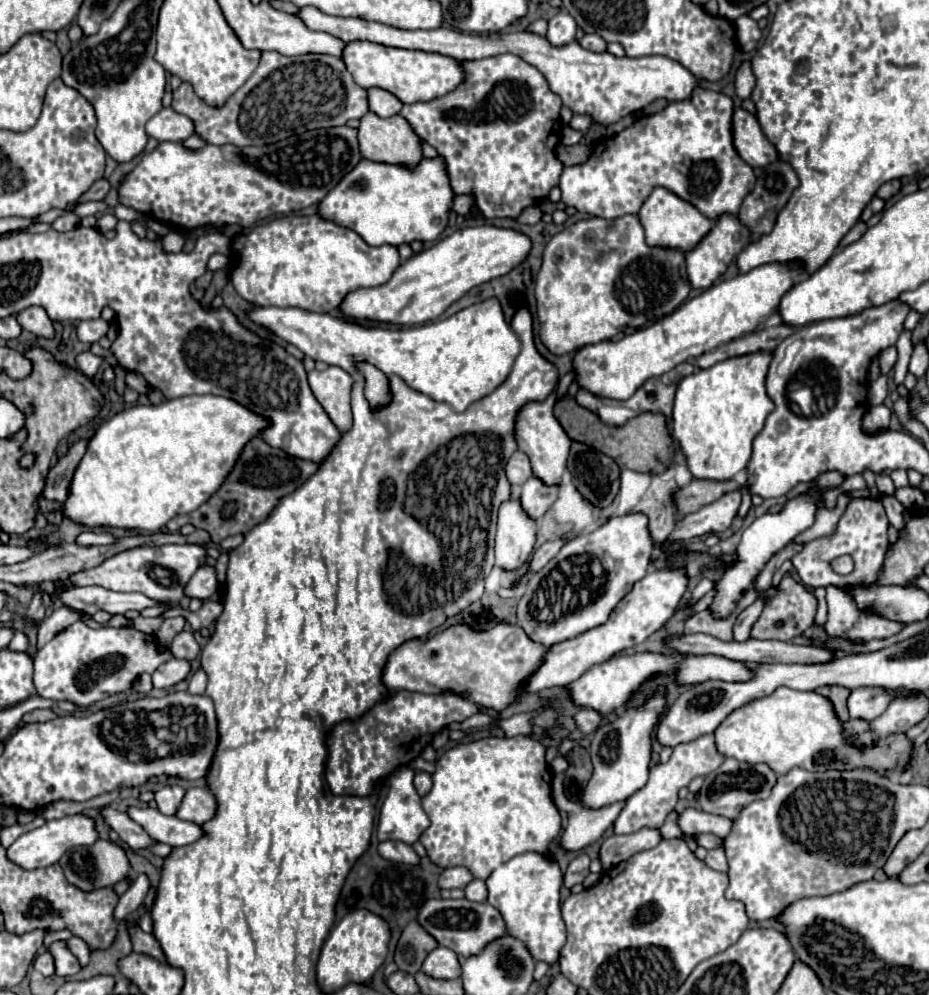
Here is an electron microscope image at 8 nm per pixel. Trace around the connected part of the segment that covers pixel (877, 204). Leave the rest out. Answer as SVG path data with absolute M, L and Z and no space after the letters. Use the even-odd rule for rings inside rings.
M873 197L873 199L869 201L869 205L865 207L865 211L863 211L863 215L861 215L861 221L869 221L871 215L883 211L883 207L885 207L885 201L879 199L879 197Z

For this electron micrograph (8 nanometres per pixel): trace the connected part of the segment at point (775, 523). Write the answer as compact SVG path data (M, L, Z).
M807 495L793 497L793 499L787 501L787 505L785 505L779 513L775 513L775 515L765 513L765 515L757 517L757 519L743 531L743 537L741 537L741 543L739 543L739 549L737 549L737 559L739 559L739 561L737 561L733 567L725 569L723 575L721 575L721 579L717 581L717 595L715 595L715 599L713 599L711 607L709 607L709 609L715 613L715 617L727 617L727 615L735 609L737 601L741 599L741 595L743 595L747 589L753 587L755 577L757 577L759 571L765 567L765 563L771 559L771 555L773 555L775 551L779 551L781 547L785 547L787 543L791 543L791 539L793 539L797 533L801 533L801 531L805 531L807 527L813 525L815 509L819 507L817 501L819 501L819 497L807 497Z

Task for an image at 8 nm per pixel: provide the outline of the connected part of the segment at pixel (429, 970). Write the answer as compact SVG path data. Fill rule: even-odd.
M437 947L433 949L427 959L423 961L421 967L423 973L427 973L429 977L435 979L457 979L461 975L461 967L459 967L459 959L457 955L447 949L447 947Z

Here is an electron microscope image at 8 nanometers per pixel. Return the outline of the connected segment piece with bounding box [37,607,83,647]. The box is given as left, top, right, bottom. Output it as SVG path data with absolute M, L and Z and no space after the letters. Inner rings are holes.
M61 607L61 609L55 609L39 627L39 641L37 641L37 647L43 647L49 639L53 639L55 633L63 631L65 627L69 627L71 623L79 621L83 615L69 609L69 607Z

